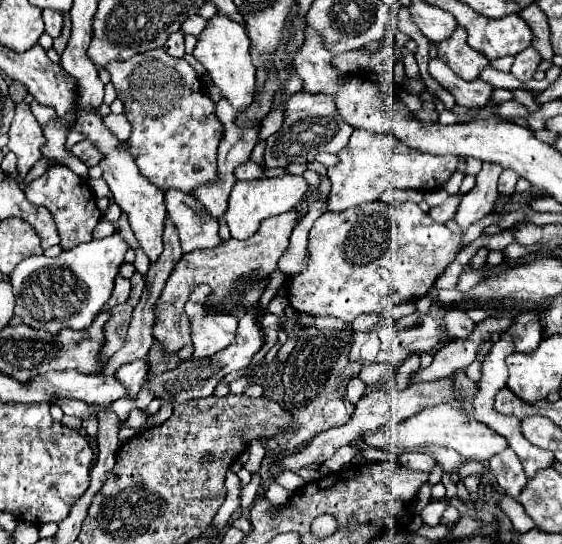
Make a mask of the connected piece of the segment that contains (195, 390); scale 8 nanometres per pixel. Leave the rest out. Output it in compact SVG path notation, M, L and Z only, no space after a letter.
M246 312L240 318L238 324L238 332L236 332L236 340L232 346L228 346L226 350L222 350L220 354L214 354L210 358L188 358L184 362L180 362L174 370L168 370L164 374L156 374L150 376L144 386L154 394L154 398L162 400L162 402L172 402L172 404L186 404L190 400L198 400L198 398L208 398L214 394L214 388L218 386L218 382L236 370L242 370L250 364L252 356L262 348L262 328L256 326L254 322L256 312Z

